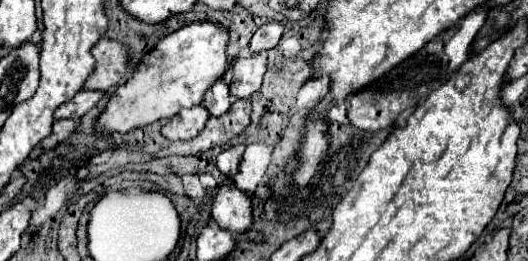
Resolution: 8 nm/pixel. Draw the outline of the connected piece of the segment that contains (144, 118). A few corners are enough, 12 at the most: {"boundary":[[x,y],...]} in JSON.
{"boundary":[[226,28],[162,38],[98,128],[128,132],[200,104],[228,68]]}

